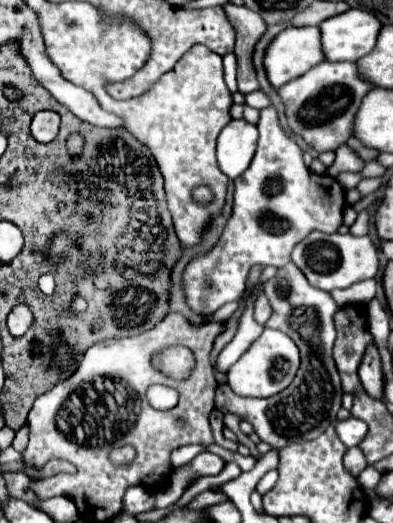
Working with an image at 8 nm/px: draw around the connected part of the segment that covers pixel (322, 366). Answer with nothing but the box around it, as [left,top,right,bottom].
[216,263,344,449]

